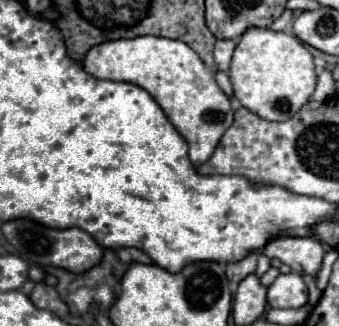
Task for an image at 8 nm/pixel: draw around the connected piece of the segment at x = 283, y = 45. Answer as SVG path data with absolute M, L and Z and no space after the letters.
M247 28L239 38L229 78L233 84L233 96L239 104L259 118L287 120L293 118L301 106L305 106L315 92L317 74L311 52L291 34L275 32L271 28Z

